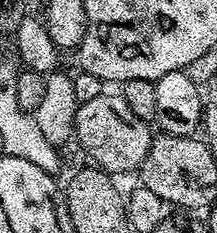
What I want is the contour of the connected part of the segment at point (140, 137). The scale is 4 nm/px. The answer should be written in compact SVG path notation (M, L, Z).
M104 91L101 95L97 95L97 99L89 99L82 102L75 116L75 136L74 140L79 141L79 145L92 157L94 164L102 169L105 173L112 175L120 175L119 173L127 173L138 170L139 164L145 159L145 155L149 153L151 146L151 138L153 129L148 122L142 121L137 115L133 115L133 110L129 108L129 103L125 103L125 99L118 92Z

